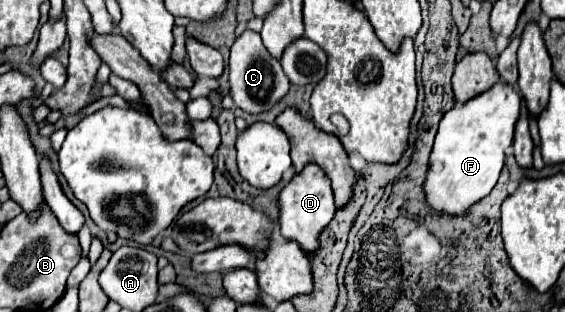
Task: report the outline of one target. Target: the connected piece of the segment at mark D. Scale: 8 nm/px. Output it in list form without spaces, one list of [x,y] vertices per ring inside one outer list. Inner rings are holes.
[[[306,166],[302,174],[296,174],[288,186],[280,192],[278,198],[280,204],[280,232],[286,240],[298,242],[298,246],[304,250],[306,256],[312,256],[320,250],[320,234],[322,230],[330,224],[330,220],[336,214],[332,190],[330,190],[330,180],[318,166]]]

